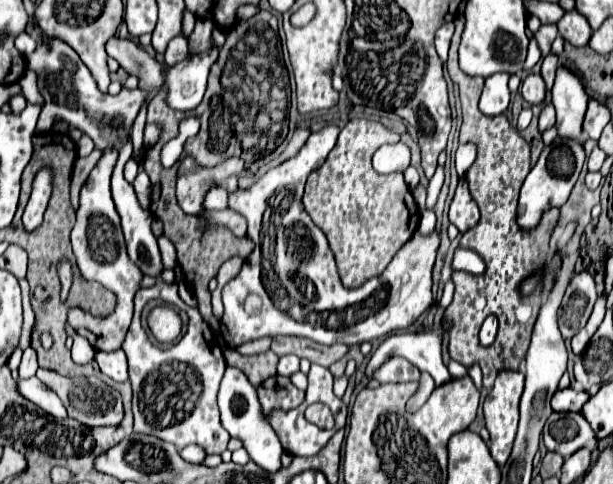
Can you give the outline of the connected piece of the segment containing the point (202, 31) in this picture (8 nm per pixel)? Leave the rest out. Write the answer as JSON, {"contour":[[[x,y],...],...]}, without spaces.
{"contour":[[[198,19],[192,35],[188,37],[190,53],[202,53],[210,49],[210,35],[212,35],[212,23],[208,23],[208,19]]]}

